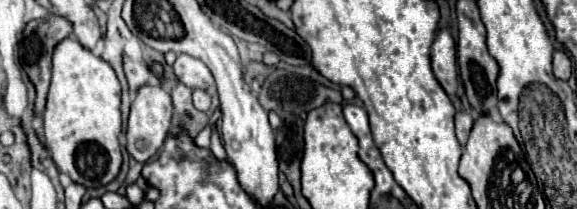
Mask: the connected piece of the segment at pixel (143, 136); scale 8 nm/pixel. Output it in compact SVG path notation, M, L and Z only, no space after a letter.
M154 83L140 87L138 95L132 103L130 119L128 119L128 131L126 131L128 153L140 163L150 161L158 153L158 149L162 147L162 143L170 131L170 121L172 121L172 99L170 99L170 95Z

